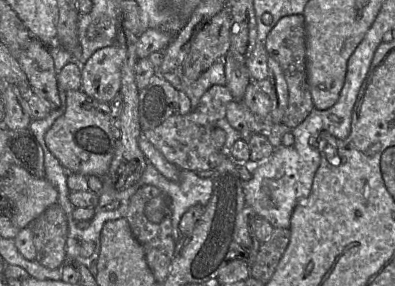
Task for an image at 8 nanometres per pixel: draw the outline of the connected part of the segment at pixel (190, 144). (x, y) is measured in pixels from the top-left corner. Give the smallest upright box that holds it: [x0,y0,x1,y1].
[142,85,233,171]

